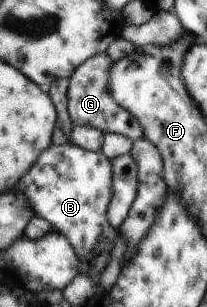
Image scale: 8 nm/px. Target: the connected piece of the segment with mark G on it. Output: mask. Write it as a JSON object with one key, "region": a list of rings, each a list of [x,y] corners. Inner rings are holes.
{"region":[[[103,53],[89,58],[73,72],[68,79],[68,112],[72,122],[77,126],[93,126],[105,135],[121,134],[135,141],[144,135],[141,124],[108,92],[108,67],[114,63],[107,53]]]}

